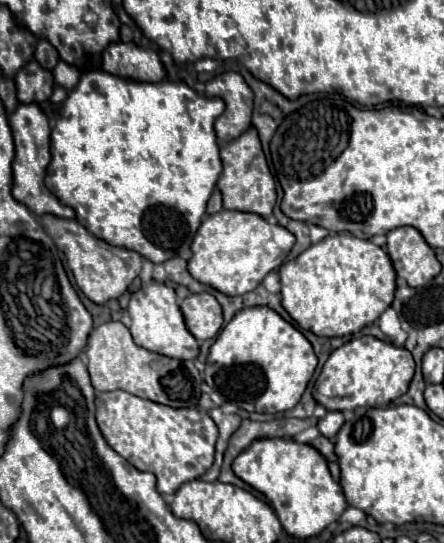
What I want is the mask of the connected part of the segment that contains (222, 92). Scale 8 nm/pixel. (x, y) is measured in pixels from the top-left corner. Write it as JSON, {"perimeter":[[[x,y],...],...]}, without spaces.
{"perimeter":[[[223,73],[205,85],[205,97],[219,97],[225,101],[225,113],[215,121],[215,135],[219,143],[237,139],[251,127],[253,91],[239,73]]]}

